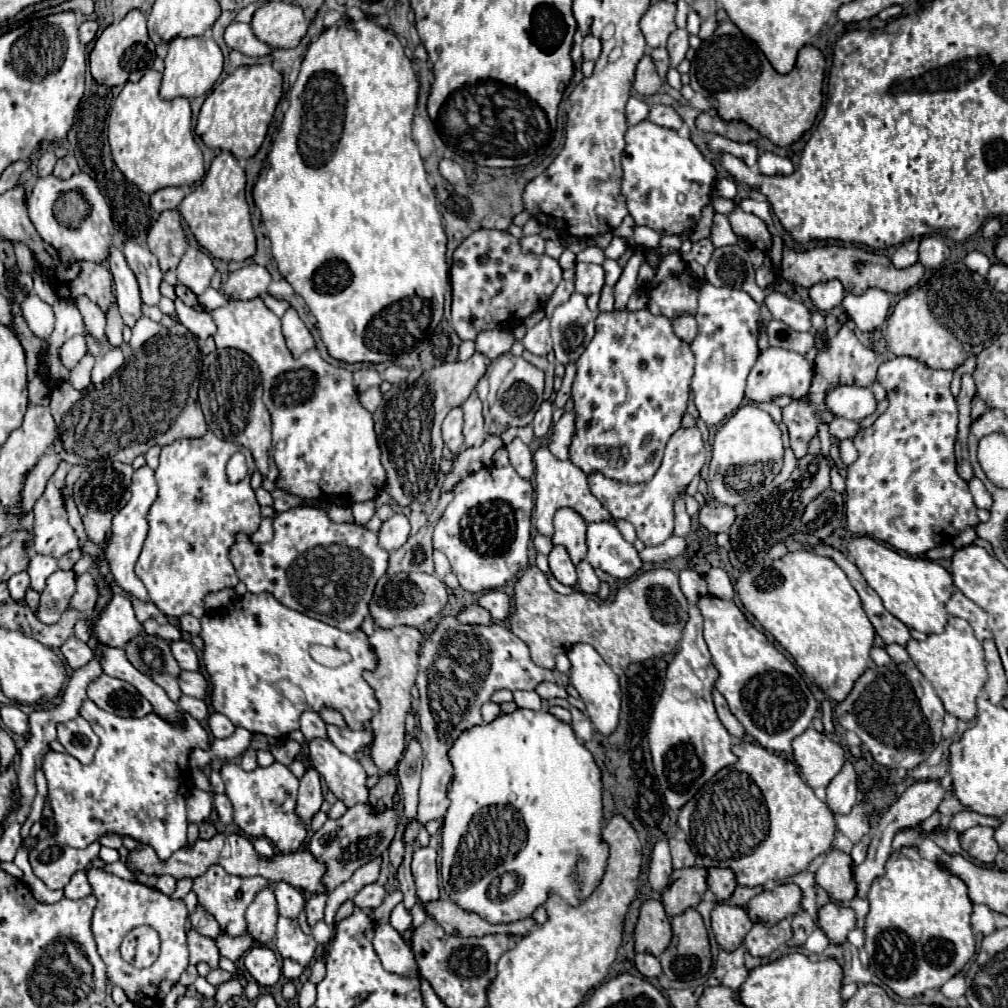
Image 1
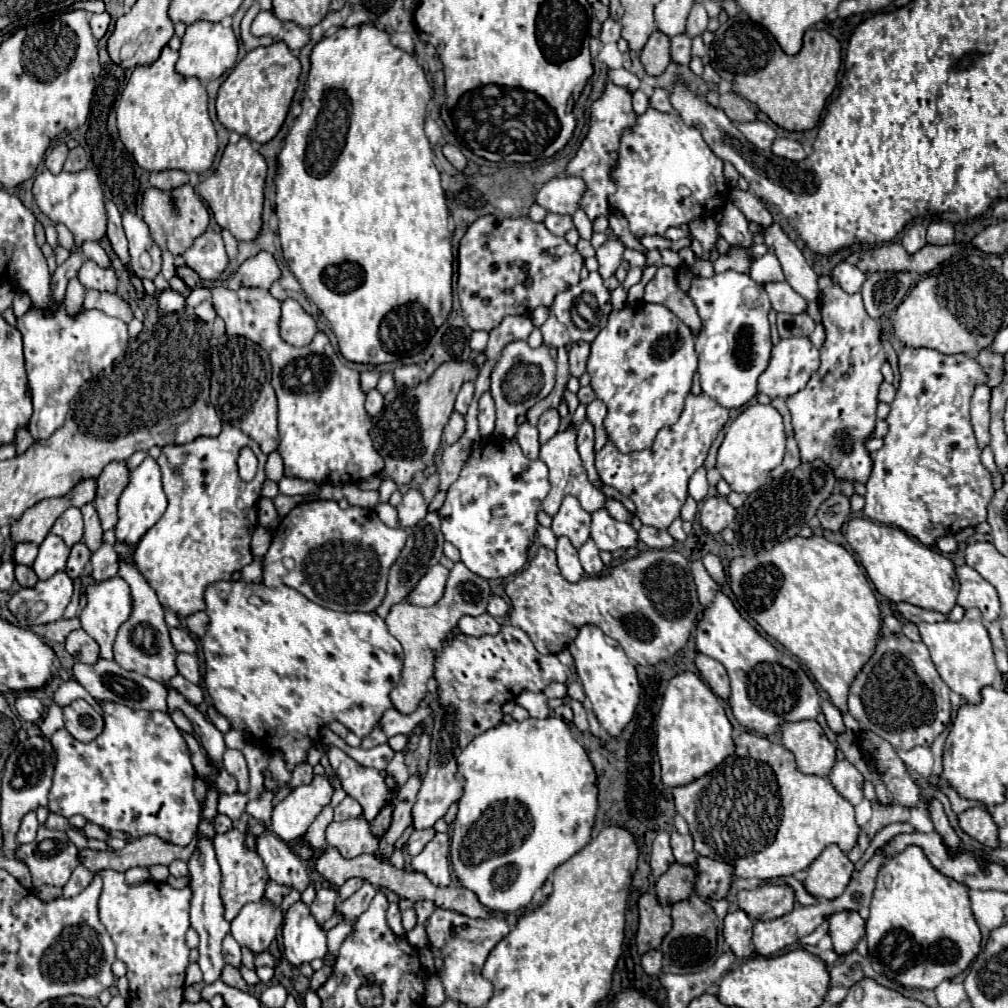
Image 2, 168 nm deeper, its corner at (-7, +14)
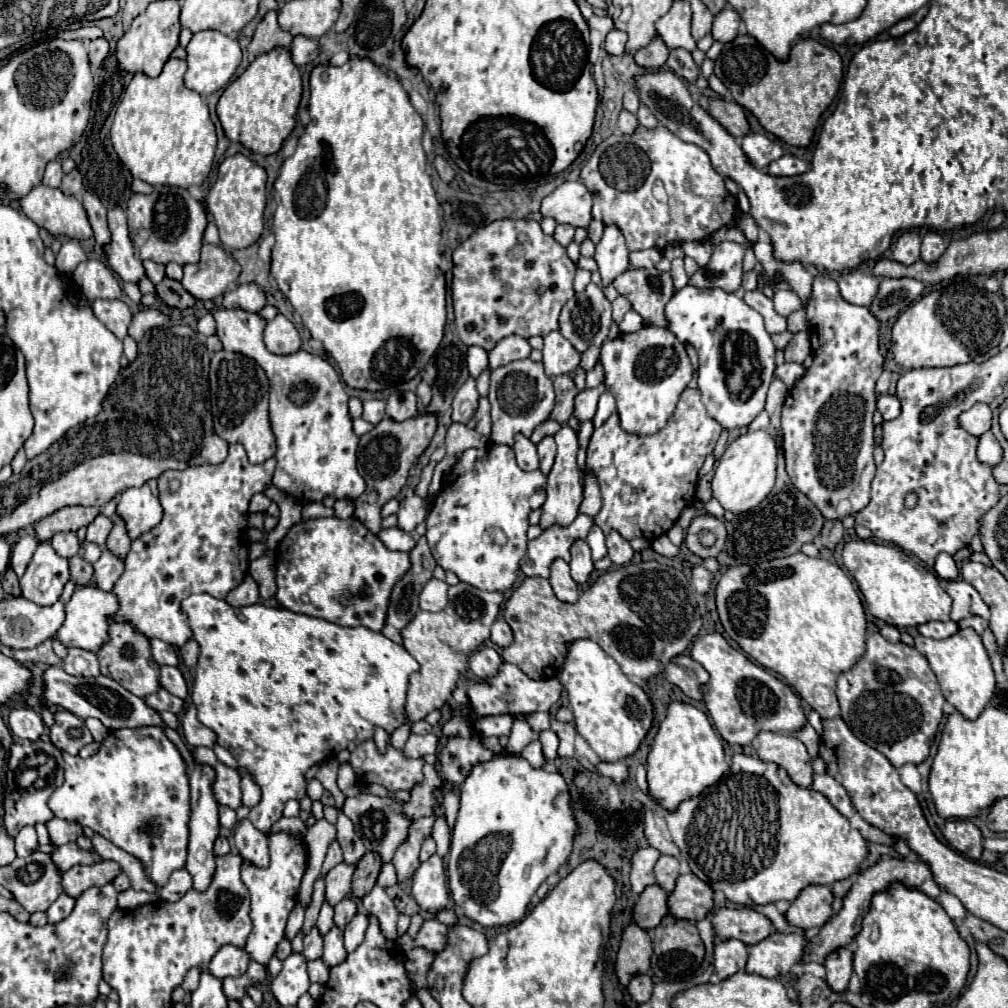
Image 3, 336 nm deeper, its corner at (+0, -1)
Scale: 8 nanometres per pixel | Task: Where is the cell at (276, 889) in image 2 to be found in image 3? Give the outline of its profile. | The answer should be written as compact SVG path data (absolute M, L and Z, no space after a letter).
M270 832L268 834L268 848L270 848L270 862L266 868L258 868L244 860L242 864L242 882L250 890L252 898L252 922L254 928L248 936L246 942L246 952L250 960L268 964L270 958L274 956L278 944L284 940L284 930L288 916L292 908L296 906L296 896L298 888L302 882L302 876L308 868L308 846L304 844L302 836L296 834L286 834L286 832Z

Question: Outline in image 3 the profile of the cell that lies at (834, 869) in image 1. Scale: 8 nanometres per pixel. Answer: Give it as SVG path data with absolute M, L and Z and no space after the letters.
M808 886L790 904L786 920L802 930L820 928L832 916L832 892L828 886Z

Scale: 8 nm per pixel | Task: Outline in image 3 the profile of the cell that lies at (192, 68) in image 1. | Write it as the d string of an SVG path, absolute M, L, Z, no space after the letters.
M218 30L196 32L186 50L188 50L188 58L186 58L188 70L184 74L184 82L188 88L196 90L200 96L208 96L220 88L224 88L232 80L236 68L242 62L242 50L240 50L236 36L226 36Z

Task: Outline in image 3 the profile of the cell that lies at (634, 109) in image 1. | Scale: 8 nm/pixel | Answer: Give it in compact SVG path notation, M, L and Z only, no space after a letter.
M622 110L618 116L618 126L620 126L622 134L632 134L638 126L638 118L634 114L630 114L628 110Z

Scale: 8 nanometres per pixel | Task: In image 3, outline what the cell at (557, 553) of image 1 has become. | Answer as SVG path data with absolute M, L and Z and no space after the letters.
M554 560L552 562L552 572L550 572L550 586L558 600L562 602L576 602L578 600L578 584L570 576L570 566L564 560Z

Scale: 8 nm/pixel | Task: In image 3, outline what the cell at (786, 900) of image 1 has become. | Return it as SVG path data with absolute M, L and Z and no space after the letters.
M720 908L714 912L712 926L720 940L736 938L746 946L762 942L772 932L770 920L752 908Z

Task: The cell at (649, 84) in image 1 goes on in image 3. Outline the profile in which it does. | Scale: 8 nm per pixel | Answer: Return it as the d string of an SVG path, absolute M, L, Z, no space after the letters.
M656 36L648 46L640 48L640 50L636 52L634 60L636 60L640 66L644 66L644 68L660 68L660 66L664 66L664 62L668 60L668 54L670 54L670 50L668 50L666 44L662 42L662 38Z

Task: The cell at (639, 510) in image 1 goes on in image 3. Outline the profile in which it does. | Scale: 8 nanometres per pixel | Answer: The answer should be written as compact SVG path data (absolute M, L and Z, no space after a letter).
M692 388L680 394L666 426L650 436L634 436L622 430L618 414L614 412L594 430L586 450L586 466L598 476L604 498L604 506L594 522L604 534L616 530L626 540L638 536L652 540L666 534L678 520L682 508L694 502L698 472L706 454L714 450L720 432L722 426L708 416L700 392Z

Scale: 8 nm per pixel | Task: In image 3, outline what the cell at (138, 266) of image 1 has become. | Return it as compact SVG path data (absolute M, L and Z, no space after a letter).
M116 206L108 210L108 228L112 240L102 246L110 268L124 280L124 282L138 282L146 276L142 268L142 260L136 258L134 246L130 240L130 232L126 226L126 212Z

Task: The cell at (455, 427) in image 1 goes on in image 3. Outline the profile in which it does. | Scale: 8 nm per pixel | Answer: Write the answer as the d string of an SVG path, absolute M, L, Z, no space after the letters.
M468 378L454 396L452 420L460 422L460 424L468 424L468 420L474 416L474 412L478 408L478 398L480 396L476 392L476 380Z

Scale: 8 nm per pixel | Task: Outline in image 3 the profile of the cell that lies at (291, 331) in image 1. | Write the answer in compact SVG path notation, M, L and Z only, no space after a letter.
M278 314L274 320L266 324L264 344L272 354L292 354L300 350L302 342L294 324L286 316Z

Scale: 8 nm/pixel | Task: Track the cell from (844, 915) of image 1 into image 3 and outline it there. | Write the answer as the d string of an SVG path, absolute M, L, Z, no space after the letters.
M840 948L826 958L824 966L826 982L830 984L830 988L834 988L834 992L844 992L852 976L852 952L848 948Z

